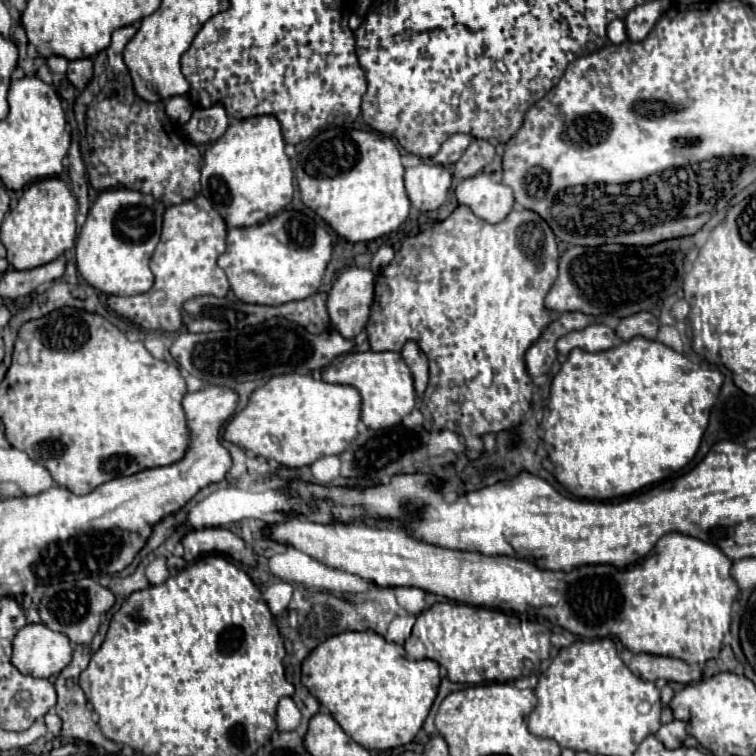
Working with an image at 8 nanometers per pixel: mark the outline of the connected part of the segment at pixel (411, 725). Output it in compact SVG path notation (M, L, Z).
M345 631L317 645L303 661L301 683L337 719L341 729L365 749L393 749L407 745L419 733L439 689L439 665L431 659L407 659L397 643L385 641L375 631Z

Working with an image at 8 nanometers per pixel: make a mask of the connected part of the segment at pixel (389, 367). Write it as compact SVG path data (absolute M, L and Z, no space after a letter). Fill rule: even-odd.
M351 351L341 361L331 363L323 371L323 379L327 383L351 385L361 393L361 399L363 399L361 421L369 429L393 427L393 425L401 423L401 419L405 415L409 415L413 411L413 407L417 405L417 393L415 393L411 369L403 361L401 353L395 353L395 351L381 351L381 353L375 353L375 351L365 351L365 353Z

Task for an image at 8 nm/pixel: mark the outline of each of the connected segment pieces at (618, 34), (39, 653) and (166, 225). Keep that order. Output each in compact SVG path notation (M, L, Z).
M613 19L609 25L607 25L607 35L613 43L623 43L627 39L627 31L625 31L625 23L623 19Z
M43 623L25 625L13 639L13 657L11 663L25 675L47 679L51 675L59 675L71 661L71 643L69 637L57 631L51 631Z
M197 193L193 199L165 209L161 241L151 257L151 271L155 275L155 285L149 293L133 297L107 297L107 305L121 317L137 323L145 331L167 331L177 333L181 329L181 305L199 295L225 297L229 291L229 281L225 271L219 269L217 257L225 251L227 227L221 215L211 207L211 203Z

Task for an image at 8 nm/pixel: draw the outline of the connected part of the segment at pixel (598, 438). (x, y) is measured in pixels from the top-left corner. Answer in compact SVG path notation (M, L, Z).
M637 337L631 341L623 341L617 347L611 347L607 351L599 351L599 353L587 353L583 349L573 349L567 357L567 361L561 365L561 371L553 377L551 383L551 395L549 395L549 405L543 411L543 419L541 419L541 429L543 429L543 447L547 449L549 461L553 463L553 473L555 479L569 489L571 495L581 497L581 499L597 499L597 501L605 501L605 499L615 499L615 497L623 497L623 495L631 495L647 485L653 485L657 481L661 481L665 477L665 471L679 471L683 469L693 455L699 449L703 431L707 427L709 421L709 411L719 395L719 389L723 385L723 375L719 369L703 369L695 363L691 363L685 355L673 351L671 347L659 343L659 341L651 341L645 337Z

